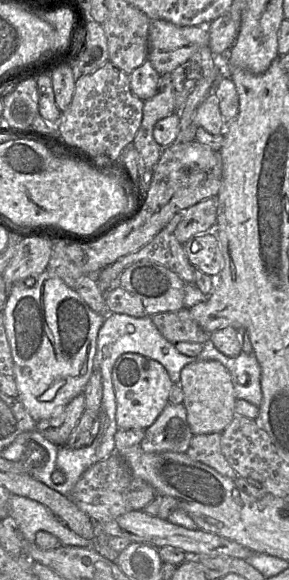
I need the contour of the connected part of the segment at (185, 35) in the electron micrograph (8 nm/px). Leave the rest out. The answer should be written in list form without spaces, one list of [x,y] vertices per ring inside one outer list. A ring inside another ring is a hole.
[[[161,19],[150,20],[148,60],[160,75],[185,65],[196,51],[208,43],[206,26],[178,26]]]

